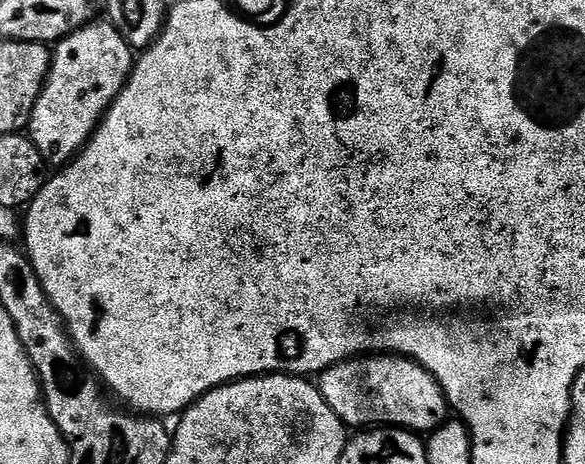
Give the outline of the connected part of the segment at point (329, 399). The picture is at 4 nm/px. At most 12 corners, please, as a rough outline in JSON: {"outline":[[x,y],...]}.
{"outline":[[363,355],[316,381],[347,425],[429,435],[448,420],[409,357]]}

